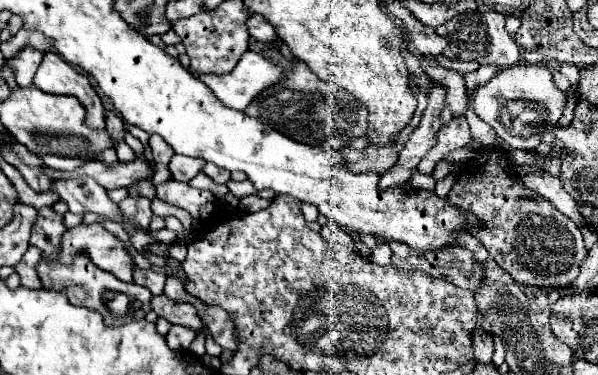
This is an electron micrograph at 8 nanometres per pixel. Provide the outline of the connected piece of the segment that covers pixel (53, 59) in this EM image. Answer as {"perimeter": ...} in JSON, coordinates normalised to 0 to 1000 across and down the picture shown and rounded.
{"perimeter":[[[74,141],[74,157],[57,200],[57,227],[87,253],[124,253],[144,285],[144,328],[151,339],[174,339],[174,285],[164,248],[154,237],[144,200],[107,168],[94,141]]]}

